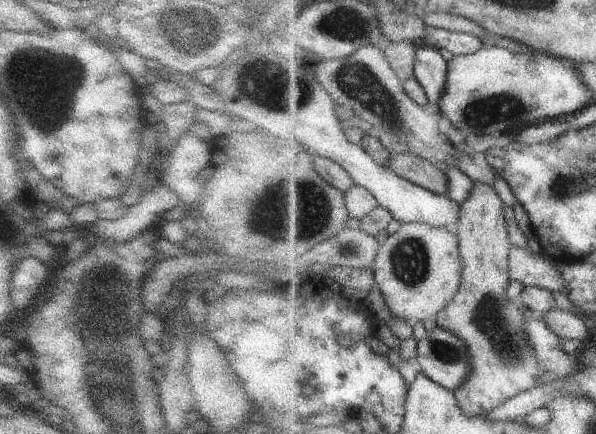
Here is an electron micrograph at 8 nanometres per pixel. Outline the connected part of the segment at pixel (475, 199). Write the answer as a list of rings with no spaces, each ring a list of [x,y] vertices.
[[[476,182],[475,190],[463,204],[461,204],[461,218],[456,230],[461,238],[461,254],[465,261],[465,275],[461,291],[440,312],[437,313],[437,324],[458,334],[464,341],[469,356],[472,358],[473,372],[469,379],[456,391],[458,399],[467,414],[471,416],[490,414],[497,407],[513,400],[518,394],[533,390],[543,383],[543,376],[547,369],[543,368],[537,349],[531,342],[527,328],[527,309],[521,306],[520,299],[508,298],[508,287],[512,285],[510,231],[506,227],[506,213],[504,201],[494,187],[486,183]]]

